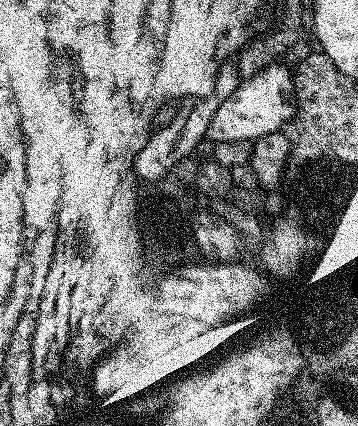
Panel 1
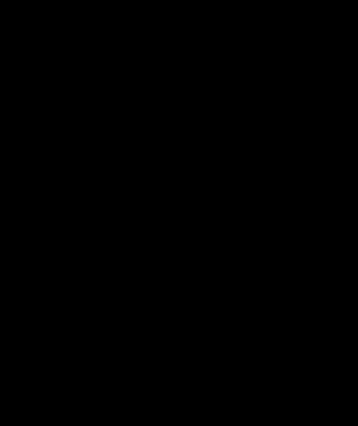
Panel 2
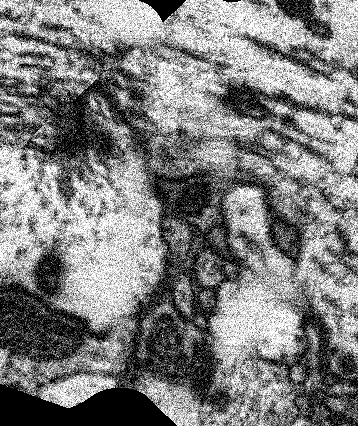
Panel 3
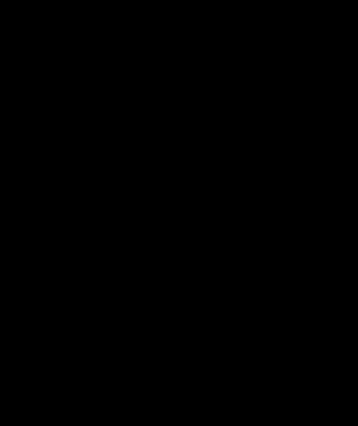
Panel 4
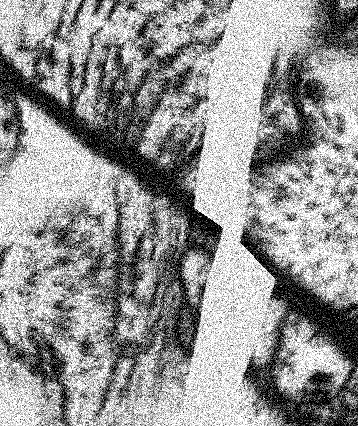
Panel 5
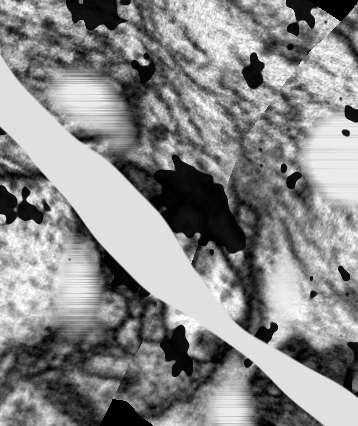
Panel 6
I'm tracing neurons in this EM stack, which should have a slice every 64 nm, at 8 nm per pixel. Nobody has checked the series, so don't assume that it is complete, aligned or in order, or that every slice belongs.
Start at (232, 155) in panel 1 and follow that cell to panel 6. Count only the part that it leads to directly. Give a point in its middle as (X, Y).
(128, 334)

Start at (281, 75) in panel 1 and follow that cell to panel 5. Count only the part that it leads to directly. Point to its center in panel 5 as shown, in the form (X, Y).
(315, 368)

